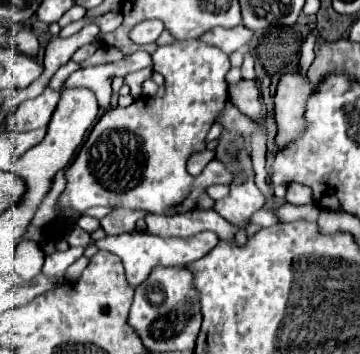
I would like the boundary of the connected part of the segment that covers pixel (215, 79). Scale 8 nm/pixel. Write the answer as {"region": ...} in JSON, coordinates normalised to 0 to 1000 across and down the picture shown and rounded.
{"region":[[[517,113],[517,119],[483,119],[472,130],[439,130],[422,153],[422,192],[428,203],[444,203],[461,226],[456,266],[422,271],[411,282],[372,282],[350,305],[306,305],[272,350],[256,362],[256,379],[233,401],[233,412],[217,424],[211,446],[183,475],[183,537],[161,559],[156,588],[156,621],[144,627],[144,650],[178,661],[178,588],[194,599],[222,605],[222,588],[256,588],[256,582],[311,582],[311,588],[372,588],[372,593],[411,593],[422,605],[444,610],[483,610],[511,605],[544,588],[544,565],[594,520],[644,520],[650,486],[622,475],[611,452],[583,452],[572,486],[556,497],[528,497],[517,469],[522,446],[544,429],[572,424],[572,379],[594,339],[606,333],[606,316],[622,311],[633,288],[633,237],[622,215],[639,198],[633,158],[594,136],[572,130],[556,113]]]}

